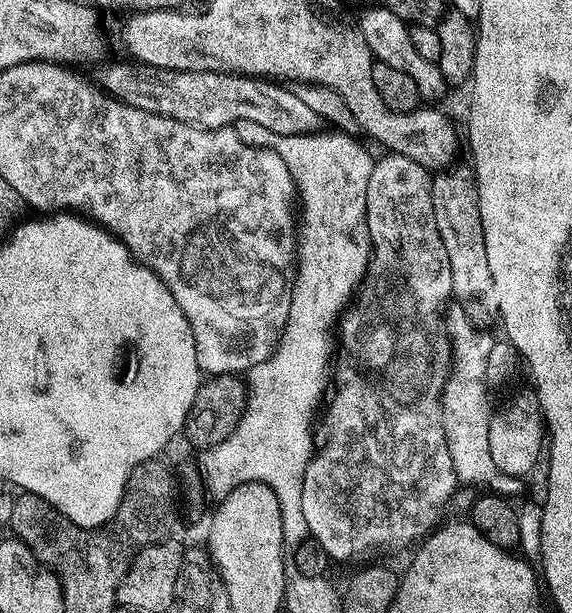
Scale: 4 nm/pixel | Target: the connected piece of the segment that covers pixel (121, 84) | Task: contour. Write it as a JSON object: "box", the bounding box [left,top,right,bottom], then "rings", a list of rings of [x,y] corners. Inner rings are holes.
{"box":[100,61,320,135],"rings":[[[129,61],[114,63],[102,71],[100,83],[109,94],[146,111],[155,111],[158,115],[172,116],[173,119],[191,123],[193,127],[230,127],[240,121],[252,121],[272,129],[272,133],[281,135],[313,135],[319,130],[320,118],[315,110],[290,93],[285,85],[271,81],[266,77],[252,75],[229,75],[223,71],[169,71],[159,67],[149,67],[146,63]]]}

